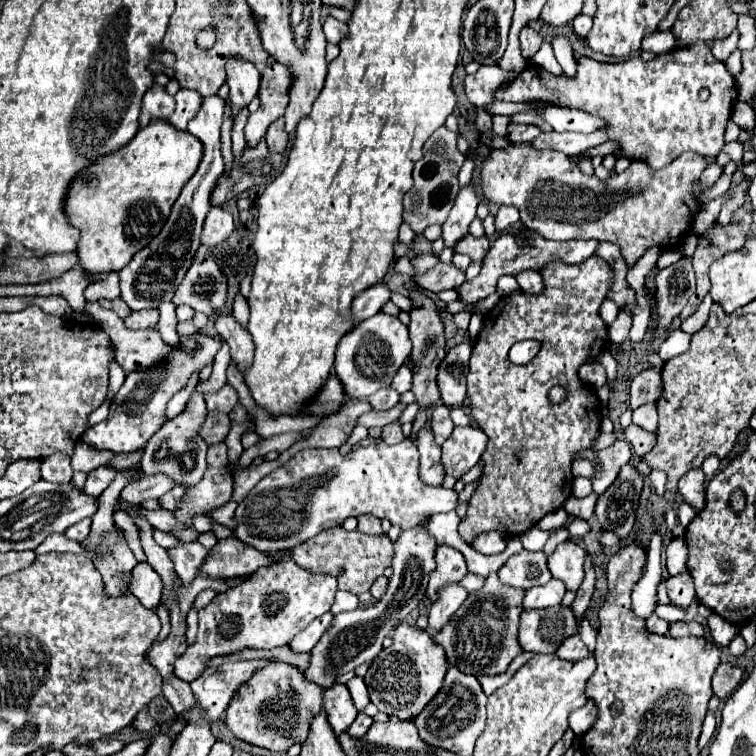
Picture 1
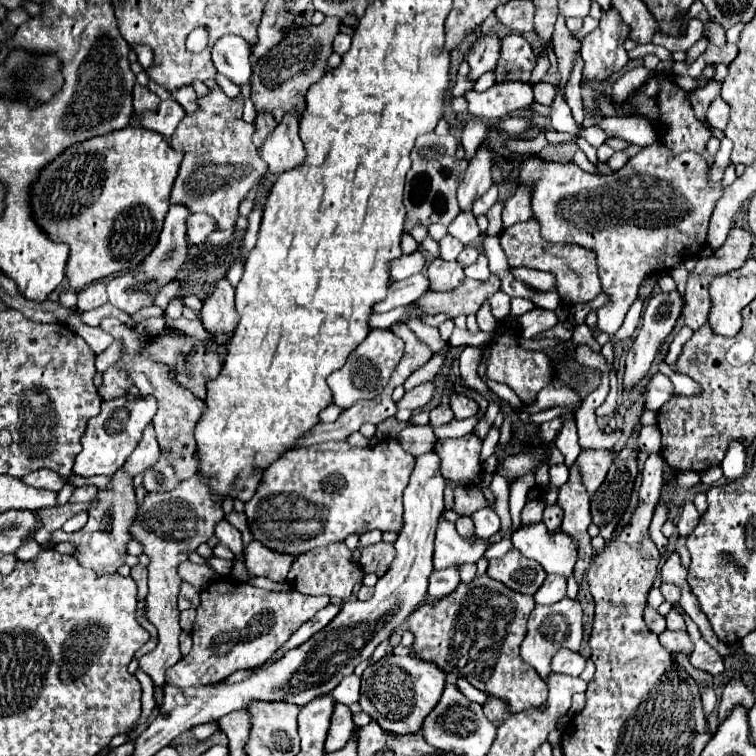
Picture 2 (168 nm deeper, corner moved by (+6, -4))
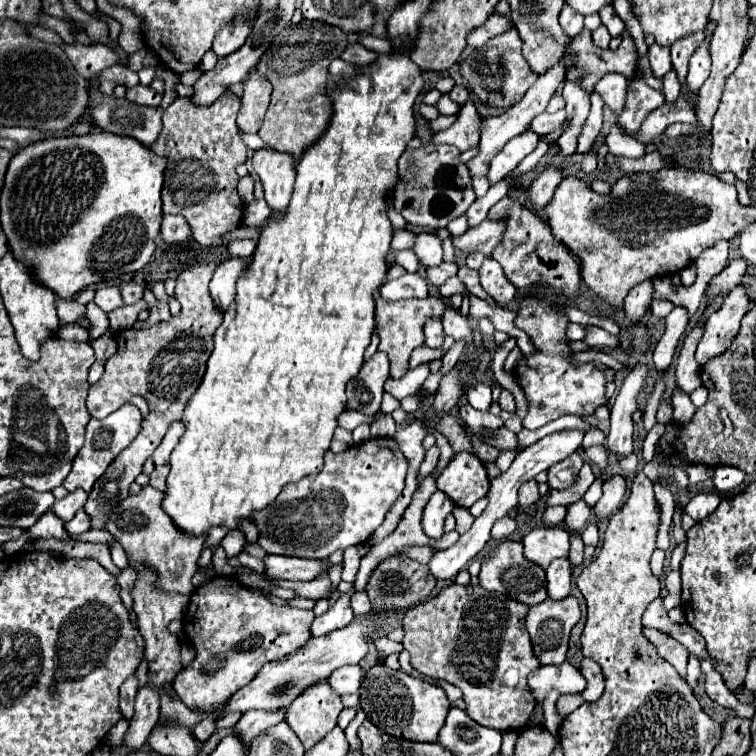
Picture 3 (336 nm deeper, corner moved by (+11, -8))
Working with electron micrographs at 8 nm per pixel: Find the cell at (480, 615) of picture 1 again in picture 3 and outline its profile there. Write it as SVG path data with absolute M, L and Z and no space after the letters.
M449 585L441 589L441 593L425 603L415 605L409 609L403 617L403 629L405 639L403 645L411 653L411 665L431 677L431 679L443 679L451 685L459 687L465 701L465 713L479 725L499 729L499 731L517 731L525 727L529 721L529 715L535 709L533 697L529 695L527 687L527 675L541 667L539 659L533 653L529 633L525 631L525 615L529 607L505 599L503 595L497 595L495 591L485 591L479 585Z

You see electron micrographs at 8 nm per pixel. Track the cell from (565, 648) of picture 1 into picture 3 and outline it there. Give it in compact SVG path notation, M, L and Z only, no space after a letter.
M567 661L561 663L561 665L539 667L537 671L533 671L527 677L527 683L529 683L529 689L533 693L533 699L543 705L545 729L551 735L557 735L559 725L563 721L555 711L557 699L565 693L573 693L573 695L583 693L585 687L587 687L587 681L581 675L581 671Z

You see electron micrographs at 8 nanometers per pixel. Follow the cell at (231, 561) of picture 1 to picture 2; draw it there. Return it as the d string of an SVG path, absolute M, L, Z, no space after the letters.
M252 541L244 547L244 559L242 559L250 575L262 575L280 583L286 579L292 561L294 561L292 555L278 555L276 551L262 547L262 543L258 541Z

